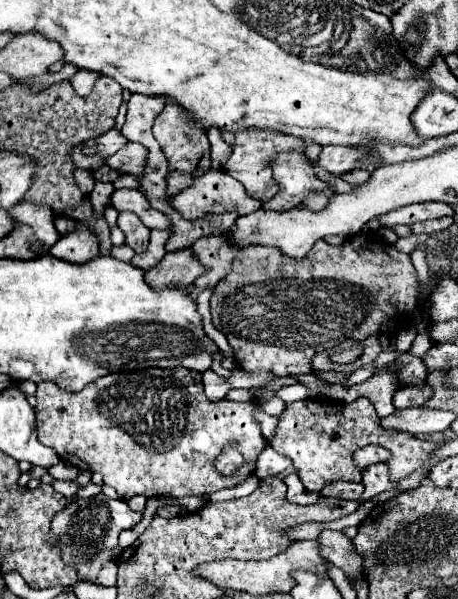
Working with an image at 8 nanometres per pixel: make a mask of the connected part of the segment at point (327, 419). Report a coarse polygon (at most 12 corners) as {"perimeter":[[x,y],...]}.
{"perimeter":[[367,397],[289,403],[269,445],[307,491],[359,481],[353,453],[393,453],[393,481],[441,445],[385,429]]}

